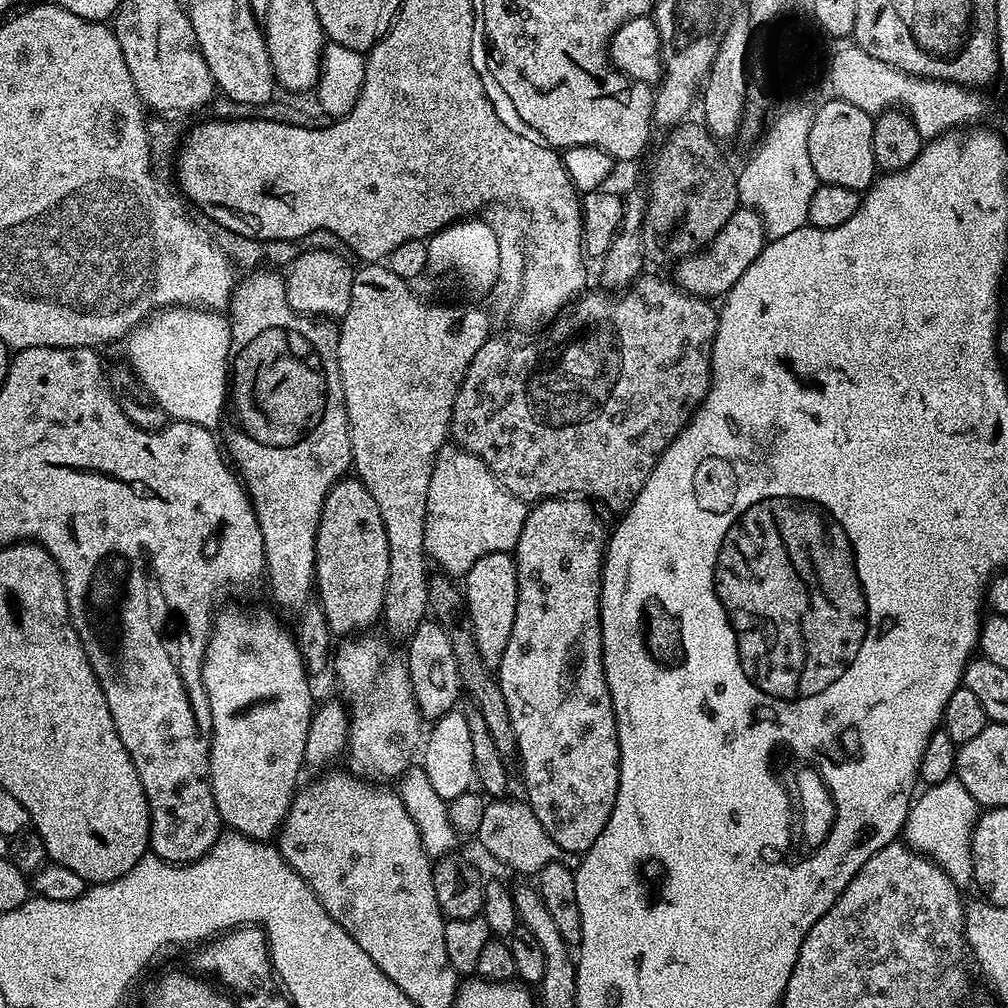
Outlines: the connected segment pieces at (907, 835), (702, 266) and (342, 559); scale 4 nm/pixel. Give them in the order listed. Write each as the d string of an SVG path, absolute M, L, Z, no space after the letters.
M955 778L946 782L929 784L912 801L908 809L908 817L904 823L903 839L909 848L920 852L933 860L954 883L967 886L973 883L972 874L972 835L976 829L976 821L982 809L977 804L970 790Z
M737 206L734 214L730 214L730 222L726 222L726 226L713 238L705 251L685 256L675 265L674 283L677 288L690 293L691 296L723 298L732 289L734 282L738 282L738 278L746 274L758 254L762 254L765 243L764 223L760 215L753 208Z
M341 478L326 494L322 518L316 535L316 576L314 592L324 608L329 630L337 637L348 638L363 633L372 623L381 619L384 611L386 578L390 570L390 546L386 542L386 526L378 510L378 502L366 490L359 478Z

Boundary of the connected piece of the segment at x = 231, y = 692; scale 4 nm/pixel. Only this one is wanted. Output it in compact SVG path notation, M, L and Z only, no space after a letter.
M240 608L217 611L202 666L212 719L208 781L212 783L218 814L231 831L265 842L271 841L283 828L292 808L292 798L298 791L296 779L300 776L300 768L305 767L306 730L310 730L314 711L308 685L309 672L304 666L297 637L291 631L288 633L287 626L280 624L281 617L276 616L268 612L256 612L251 616Z

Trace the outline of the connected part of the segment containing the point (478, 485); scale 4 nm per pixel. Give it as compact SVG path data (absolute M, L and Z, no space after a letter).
M445 444L440 448L440 452L436 455L436 460L432 466L430 485L427 491L427 508L426 508L426 529L425 537L426 542L424 543L425 555L441 567L439 568L443 573L450 575L454 578L463 577L464 574L468 573L471 566L474 566L475 562L478 562L479 558L484 557L486 554L513 551L518 542L518 538L521 537L522 526L525 525L525 520L528 517L530 511L529 505L518 497L510 494L506 491L494 478L490 469L486 466L484 462L479 458L479 456L471 455L469 452L458 447L454 444Z

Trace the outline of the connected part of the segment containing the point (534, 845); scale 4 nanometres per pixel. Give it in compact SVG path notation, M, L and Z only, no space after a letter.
M493 799L487 803L476 840L479 840L481 846L498 861L518 872L534 876L539 873L542 862L553 857L550 855L555 854L557 847L532 808L525 801L516 802L510 799Z

